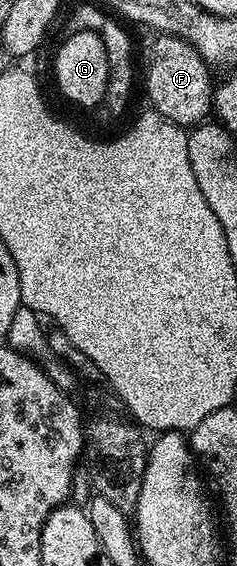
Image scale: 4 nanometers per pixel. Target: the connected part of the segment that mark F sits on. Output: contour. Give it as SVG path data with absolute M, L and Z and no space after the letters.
M158 34L149 54L149 68L145 71L145 91L149 94L152 110L159 112L165 119L178 125L196 125L206 118L205 114L213 111L213 93L215 79L212 79L211 68L201 60L201 55L186 39L180 35Z

